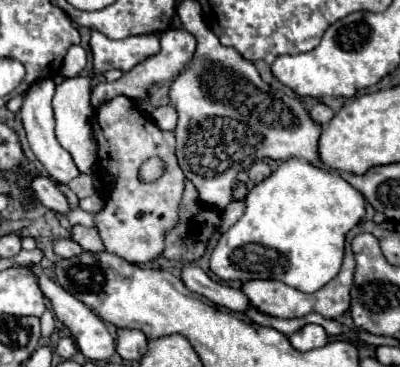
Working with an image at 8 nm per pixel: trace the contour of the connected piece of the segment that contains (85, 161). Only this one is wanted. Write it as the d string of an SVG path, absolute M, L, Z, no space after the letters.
M74 76L64 78L62 84L56 86L56 94L52 100L54 118L56 118L56 138L70 152L80 172L94 172L98 168L98 156L96 156L96 144L92 138L92 116L94 108L90 104L92 94L92 76Z

